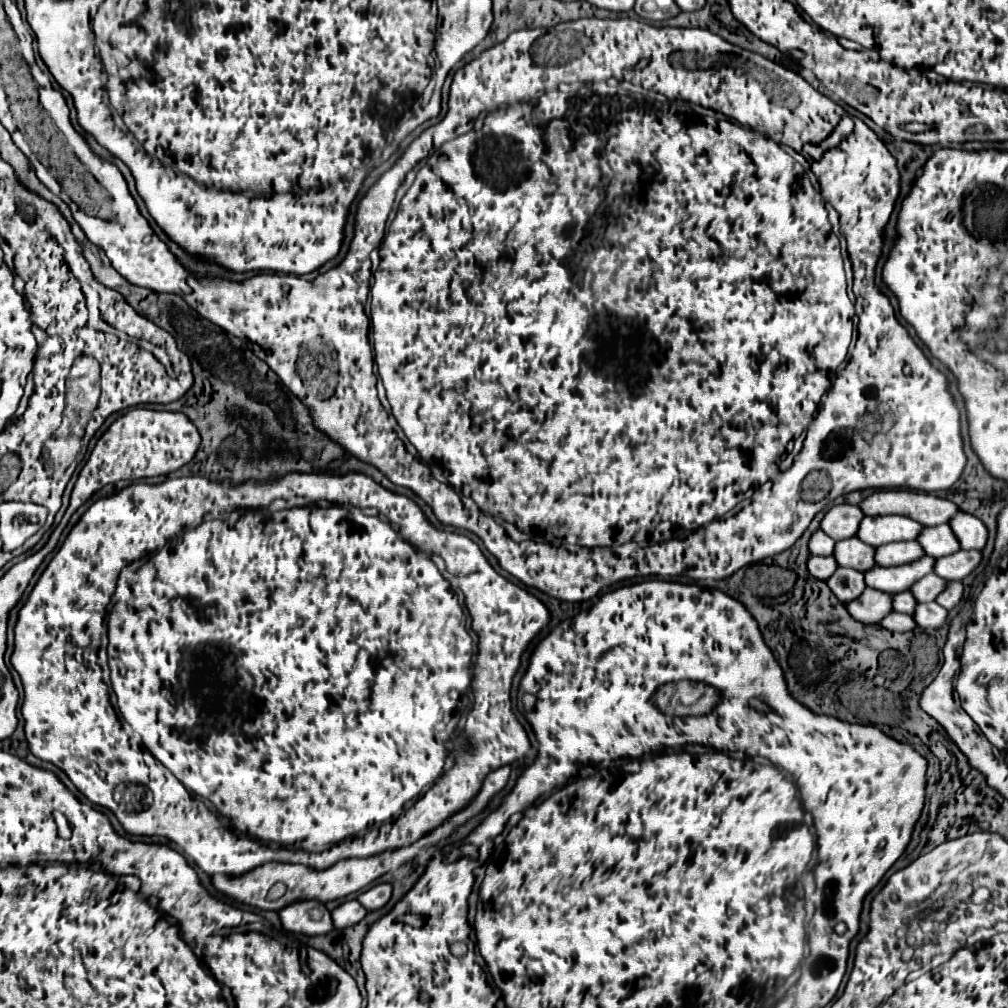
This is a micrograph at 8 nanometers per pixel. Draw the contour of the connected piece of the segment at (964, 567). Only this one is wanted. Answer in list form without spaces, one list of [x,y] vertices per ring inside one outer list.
[[[960,550],[958,554],[950,554],[936,560],[934,572],[946,580],[964,580],[970,572],[974,572],[982,562],[982,552],[978,550]]]

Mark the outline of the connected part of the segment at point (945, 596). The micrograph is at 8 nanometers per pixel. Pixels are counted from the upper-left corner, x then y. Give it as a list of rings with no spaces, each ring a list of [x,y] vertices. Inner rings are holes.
[[[950,582],[950,586],[946,588],[946,592],[942,592],[936,600],[938,600],[940,606],[944,606],[946,610],[952,610],[952,608],[956,608],[956,606],[960,604],[962,594],[964,594],[962,582]]]

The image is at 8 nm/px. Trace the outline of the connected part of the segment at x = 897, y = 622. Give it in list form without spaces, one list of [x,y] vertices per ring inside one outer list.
[[[892,612],[892,614],[886,616],[886,620],[880,622],[880,626],[886,628],[886,630],[890,630],[890,632],[910,632],[910,630],[914,630],[918,624],[916,624],[916,620],[914,620],[912,616],[908,616],[908,614]]]

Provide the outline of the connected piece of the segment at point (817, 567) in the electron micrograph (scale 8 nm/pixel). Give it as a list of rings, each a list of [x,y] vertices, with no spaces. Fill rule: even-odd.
[[[810,556],[808,560],[808,572],[818,580],[828,580],[836,568],[838,562],[834,556]]]

